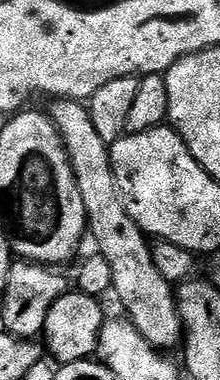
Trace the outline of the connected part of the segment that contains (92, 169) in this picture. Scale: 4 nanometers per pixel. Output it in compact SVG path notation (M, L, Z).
M60 99L50 105L50 117L63 138L63 148L71 162L77 189L81 189L81 201L85 201L90 242L91 239L95 242L94 250L113 268L113 295L123 302L126 318L145 341L160 349L178 348L183 341L183 322L175 304L176 288L157 273L152 244L137 221L129 217L113 173L109 145L101 141L97 129L93 129L91 112L82 102Z

